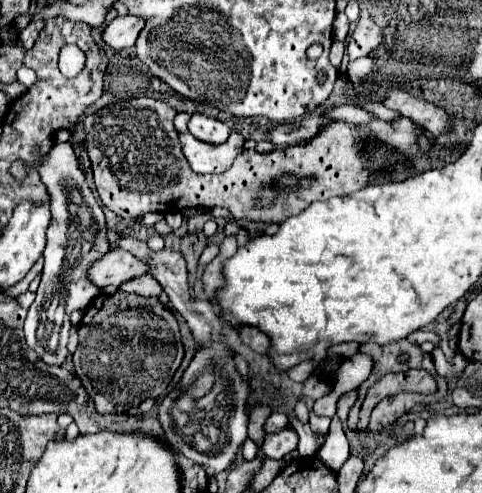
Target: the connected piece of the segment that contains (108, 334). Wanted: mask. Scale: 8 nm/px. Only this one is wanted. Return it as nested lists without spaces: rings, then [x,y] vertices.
[[[116,293],[100,295],[88,309],[78,329],[80,345],[72,355],[74,373],[82,381],[90,399],[96,405],[98,413],[126,413],[132,407],[138,407],[148,397],[160,397],[166,393],[168,383],[172,381],[174,371],[180,367],[184,357],[180,329],[174,313],[168,305],[162,305],[156,297],[142,297],[136,293]]]

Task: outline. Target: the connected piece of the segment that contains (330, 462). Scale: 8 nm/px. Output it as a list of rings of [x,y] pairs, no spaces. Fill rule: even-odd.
[[[337,415],[331,419],[328,439],[318,451],[319,459],[332,471],[338,471],[350,457],[350,446]]]

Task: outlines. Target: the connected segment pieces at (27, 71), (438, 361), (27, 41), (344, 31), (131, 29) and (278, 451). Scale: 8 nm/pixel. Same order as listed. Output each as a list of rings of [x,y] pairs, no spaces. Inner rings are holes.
[[[22,66],[17,71],[17,80],[27,88],[30,88],[34,85],[34,81],[36,81],[36,73],[32,69]]]
[[[436,347],[432,351],[432,357],[434,357],[434,365],[436,365],[438,375],[446,375],[448,379],[458,379],[462,375],[462,369],[466,367],[466,359],[462,357],[462,353],[456,353],[454,359],[448,361],[446,355],[442,353],[442,349]]]
[[[30,21],[28,23],[28,27],[20,33],[24,49],[30,49],[30,45],[36,43],[36,39],[38,39],[38,35],[40,35],[42,29],[44,29],[44,21]]]
[[[336,13],[336,19],[334,19],[334,41],[344,41],[346,35],[348,35],[348,17],[346,13]]]
[[[134,15],[116,17],[102,29],[102,35],[100,35],[102,45],[110,47],[114,51],[134,47],[134,41],[136,41],[138,33],[142,31],[142,27],[144,27],[144,21]]]
[[[292,427],[284,429],[282,433],[274,433],[274,435],[266,435],[260,451],[264,453],[264,457],[268,459],[282,459],[284,455],[288,455],[290,451],[294,451],[298,445],[298,435],[296,431],[292,431]]]

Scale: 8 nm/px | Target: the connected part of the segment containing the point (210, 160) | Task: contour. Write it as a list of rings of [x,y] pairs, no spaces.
[[[232,131],[228,141],[222,145],[206,145],[190,133],[180,133],[180,141],[188,163],[196,173],[224,173],[244,151],[246,139],[240,133]]]

